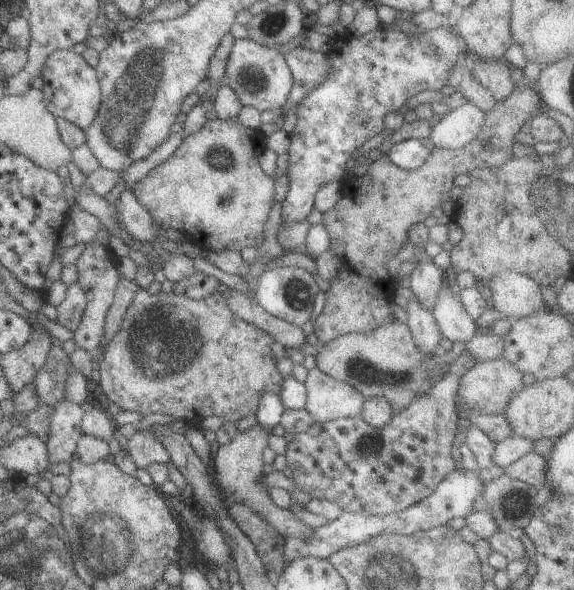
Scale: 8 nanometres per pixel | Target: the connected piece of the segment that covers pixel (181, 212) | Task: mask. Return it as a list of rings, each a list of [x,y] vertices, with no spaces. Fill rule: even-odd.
[[[235,118],[206,120],[201,128],[183,141],[166,161],[151,169],[130,190],[136,201],[151,215],[153,225],[160,230],[173,229],[195,237],[201,235],[199,247],[210,252],[244,248],[261,248],[263,231],[270,224],[268,213],[274,203],[274,178],[265,175],[258,165],[257,157],[264,151],[264,139],[259,128],[243,127]]]

